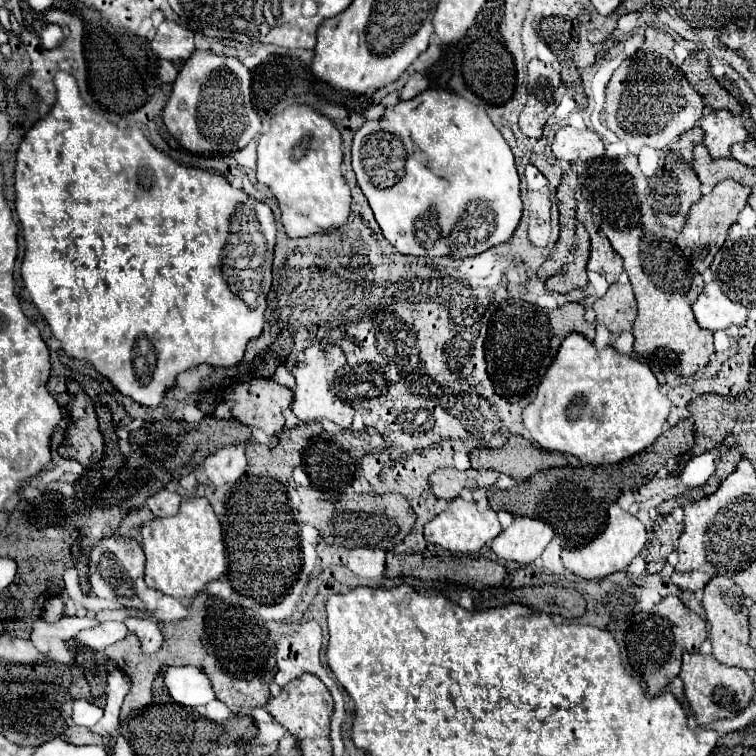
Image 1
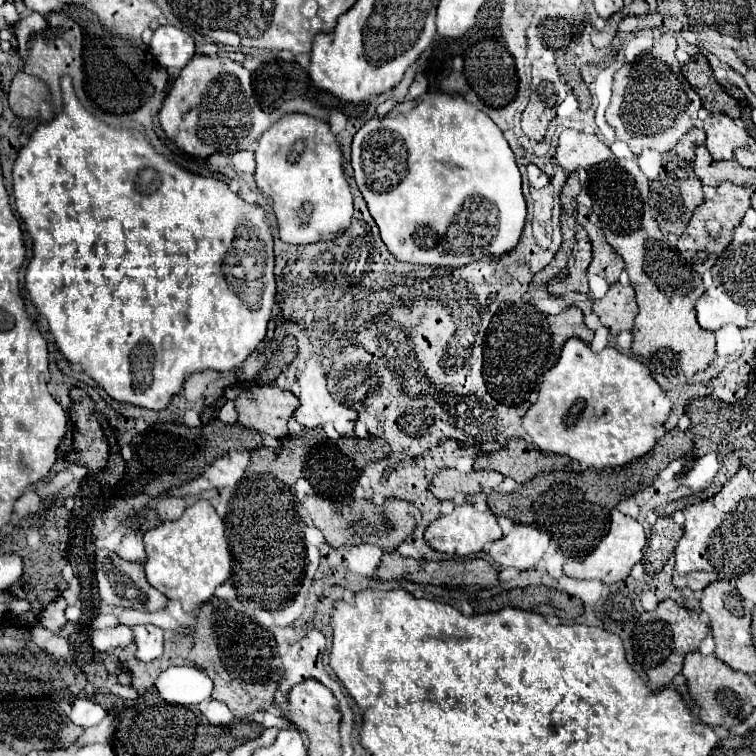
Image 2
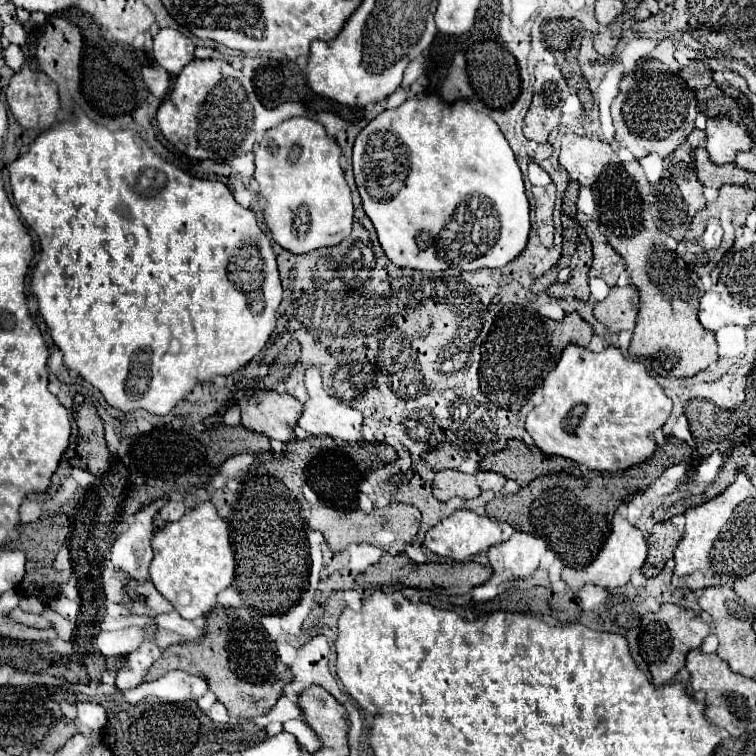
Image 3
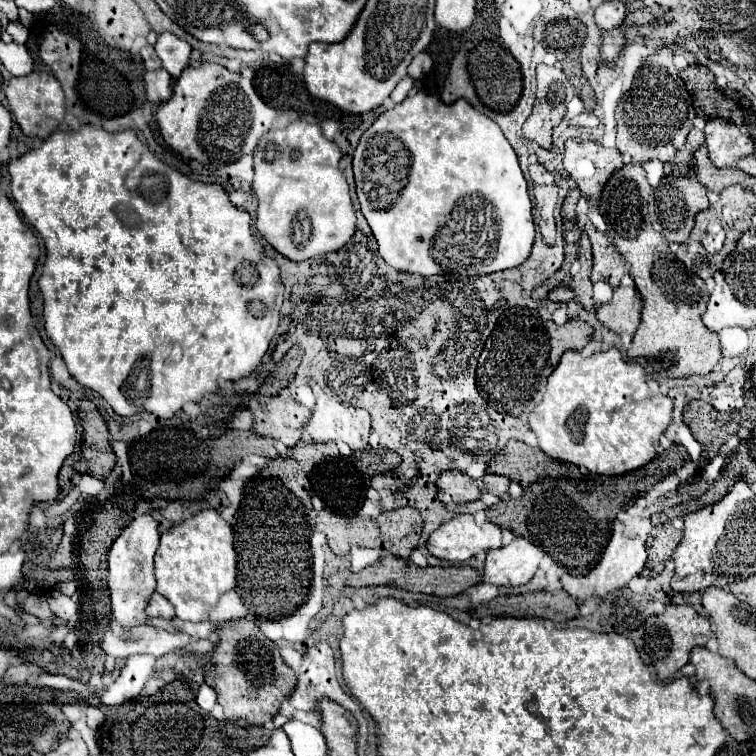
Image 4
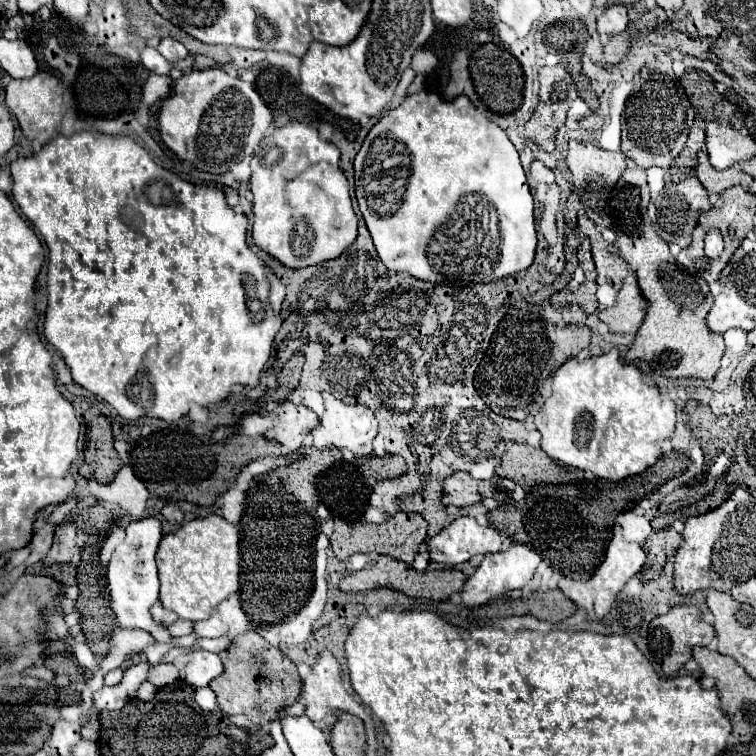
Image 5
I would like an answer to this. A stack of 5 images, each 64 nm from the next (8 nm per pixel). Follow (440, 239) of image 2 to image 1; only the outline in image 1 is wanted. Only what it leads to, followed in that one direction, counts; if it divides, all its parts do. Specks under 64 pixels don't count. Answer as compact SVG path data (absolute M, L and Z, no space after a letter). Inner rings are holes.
M424 90L422 94L418 94L412 100L402 100L396 106L388 108L384 112L384 116L376 122L366 122L356 134L354 134L354 142L352 142L352 168L356 172L356 180L360 190L364 192L374 218L384 234L384 238L396 248L396 252L406 254L406 256L418 256L418 258L436 258L436 256L448 256L448 258L468 258L468 256L476 256L492 246L504 244L512 238L514 230L520 224L522 218L522 200L520 200L520 178L516 172L516 164L514 164L514 156L510 146L506 144L506 140L502 138L500 130L492 124L492 120L488 118L488 114L484 112L484 108L476 106L474 102L470 102L468 98L448 92L448 90Z

